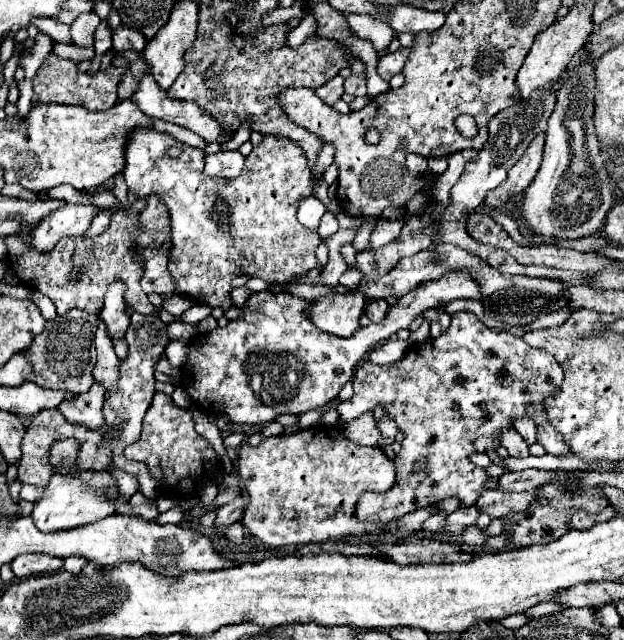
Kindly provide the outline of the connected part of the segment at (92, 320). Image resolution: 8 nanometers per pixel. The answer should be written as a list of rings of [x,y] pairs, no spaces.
[[[72,310],[56,320],[48,320],[42,334],[38,334],[32,344],[22,350],[28,362],[34,368],[34,374],[24,374],[26,380],[52,390],[68,390],[76,394],[84,394],[94,384],[92,370],[96,366],[96,350],[92,344],[92,336],[96,334],[96,314]]]

